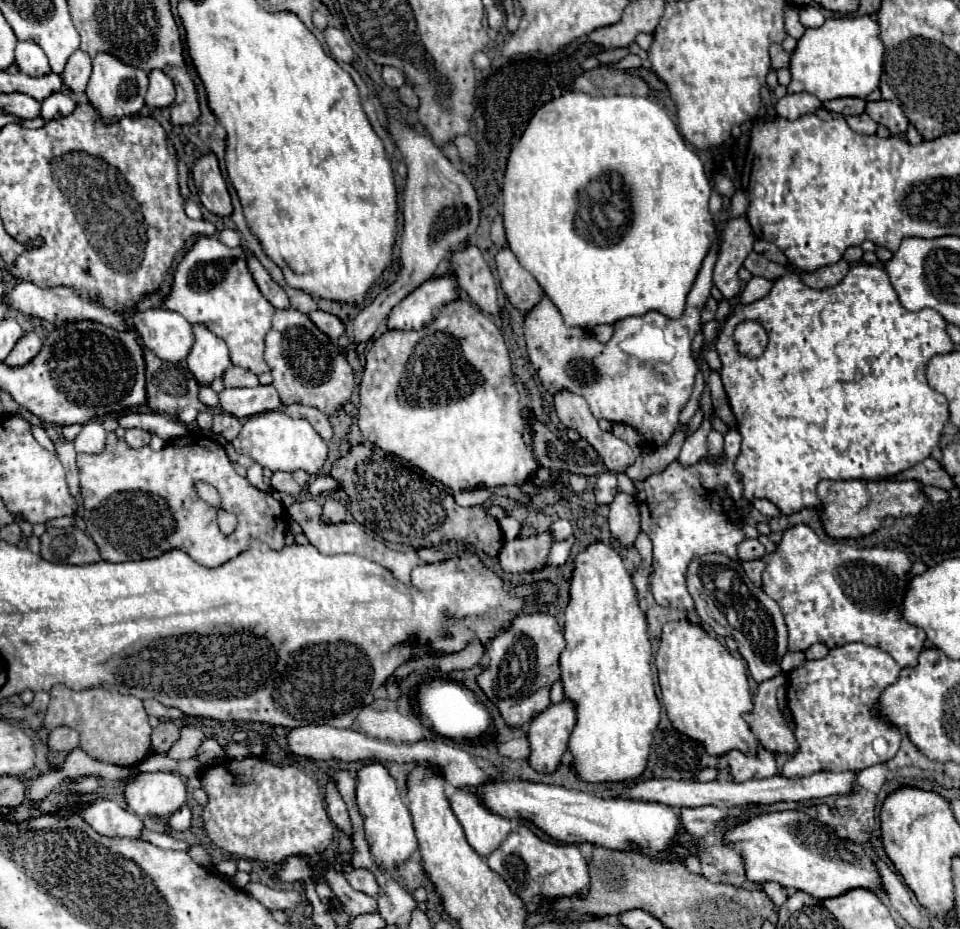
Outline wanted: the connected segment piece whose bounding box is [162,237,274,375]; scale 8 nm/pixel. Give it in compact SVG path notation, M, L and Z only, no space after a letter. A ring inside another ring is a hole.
M200 237L194 247L184 255L176 273L170 297L162 305L164 309L184 315L190 323L202 323L212 333L222 337L230 349L234 365L250 369L260 375L268 371L264 361L264 335L270 329L274 307L258 291L248 267L242 247L226 247L216 237ZM216 265L226 265L226 271L216 273Z

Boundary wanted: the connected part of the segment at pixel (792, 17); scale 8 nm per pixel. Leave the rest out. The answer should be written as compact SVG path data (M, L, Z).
M786 7L786 33L794 39L800 39L804 35L804 27L798 21L798 7Z

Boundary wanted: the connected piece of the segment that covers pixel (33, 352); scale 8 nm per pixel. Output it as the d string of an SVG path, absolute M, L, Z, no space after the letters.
M26 333L16 343L12 353L6 357L4 365L8 365L8 367L24 367L24 363L30 363L40 353L40 347L42 347L40 337L36 333Z

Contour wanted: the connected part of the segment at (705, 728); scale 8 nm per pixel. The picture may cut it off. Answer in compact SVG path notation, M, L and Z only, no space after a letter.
M670 621L662 629L660 649L656 653L656 669L658 669L658 681L662 689L662 701L668 713L668 719L672 721L672 727L698 743L704 745L708 755L728 755L728 751L752 751L760 749L758 739L754 737L752 729L748 727L748 721L744 719L746 713L752 711L752 695L746 675L746 665L740 659L734 659L728 649L714 637L710 637L704 629L698 625L692 625L688 621Z

